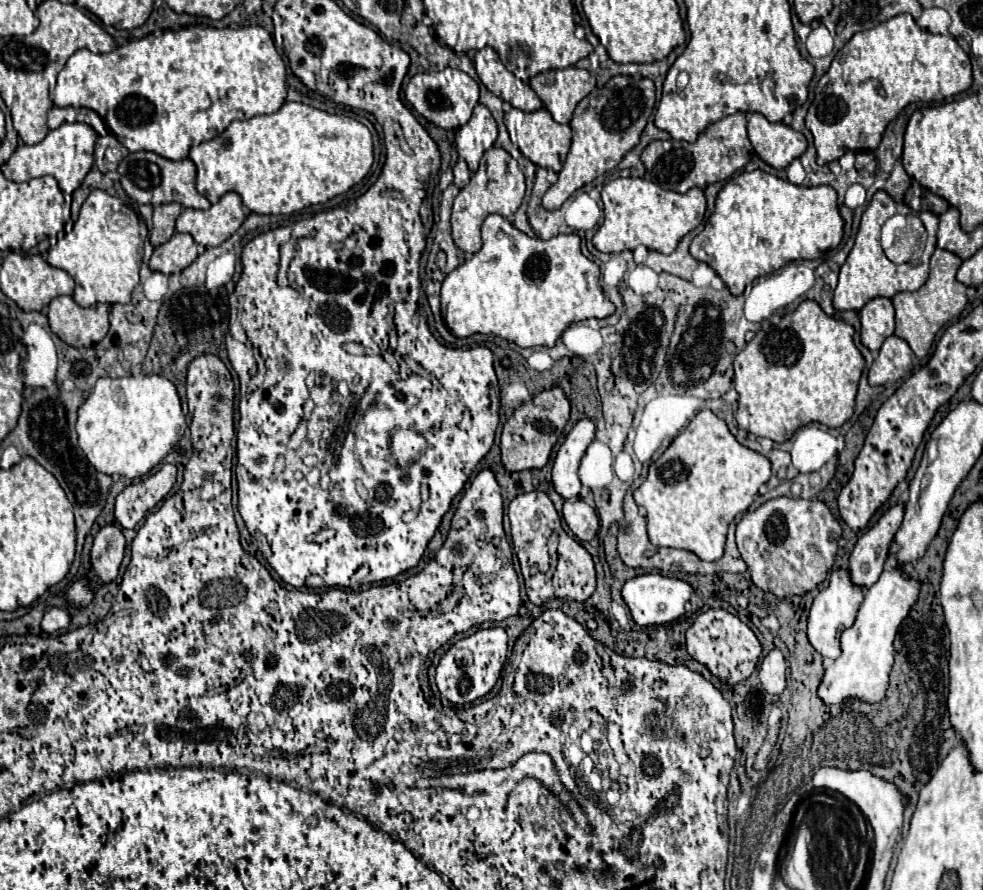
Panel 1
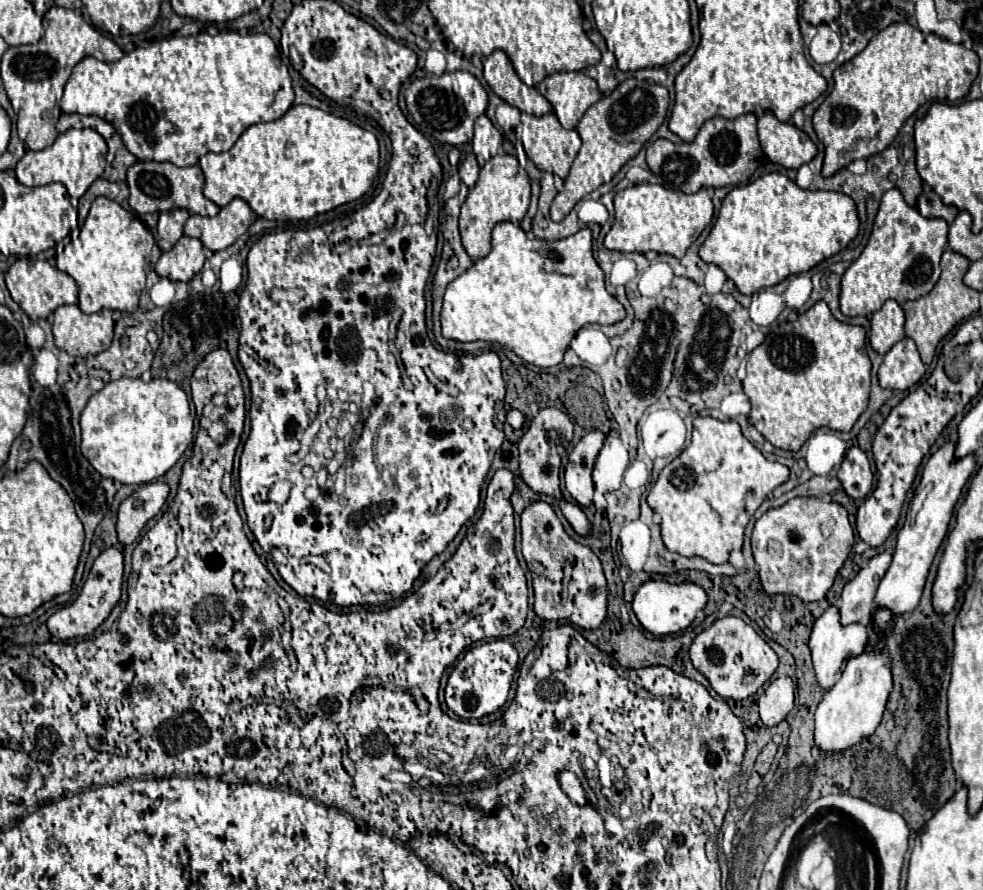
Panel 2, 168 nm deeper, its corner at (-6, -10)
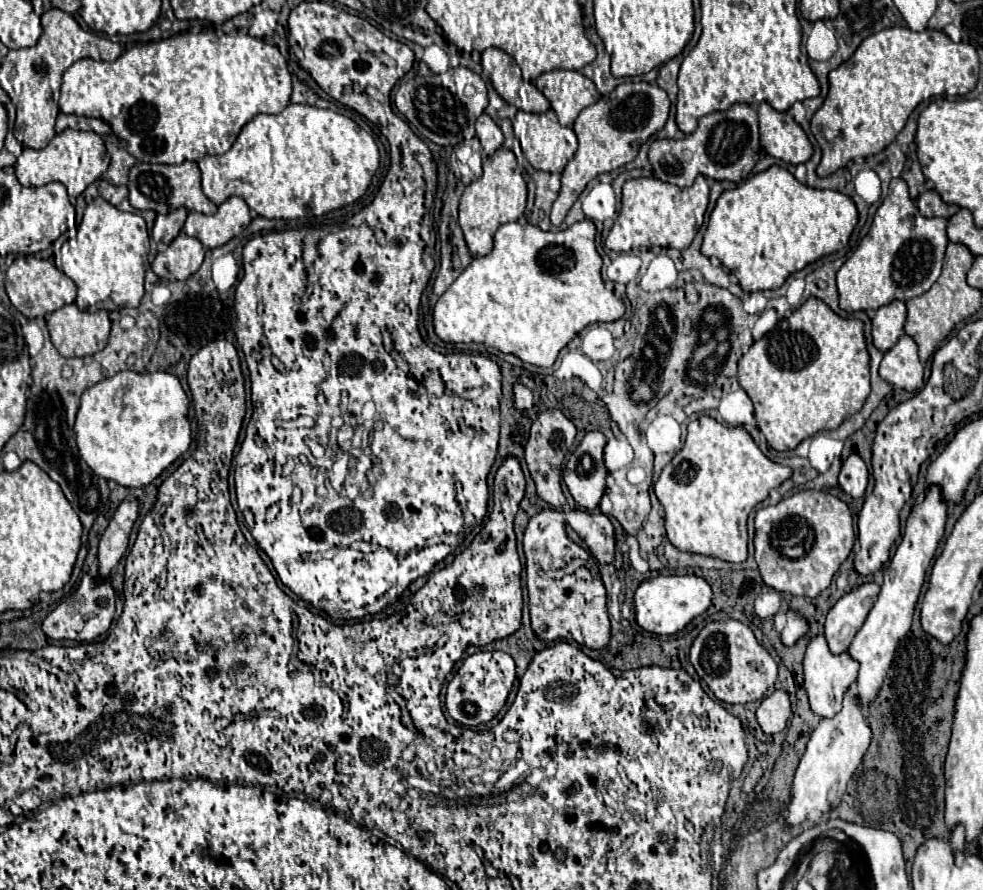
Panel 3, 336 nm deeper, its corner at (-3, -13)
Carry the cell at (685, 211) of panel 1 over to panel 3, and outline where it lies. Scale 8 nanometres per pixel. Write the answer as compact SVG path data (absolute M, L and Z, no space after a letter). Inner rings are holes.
M699 175L695 179L695 183L691 187L677 187L665 181L659 181L655 177L637 177L637 179L629 179L623 185L623 207L619 211L619 217L613 225L613 229L609 231L607 239L605 239L605 247L613 249L613 251L635 251L635 249L651 249L655 245L659 247L673 247L673 249L685 249L687 245L691 245L697 229L703 225L703 215L707 209L707 201L709 201L709 183L703 175Z

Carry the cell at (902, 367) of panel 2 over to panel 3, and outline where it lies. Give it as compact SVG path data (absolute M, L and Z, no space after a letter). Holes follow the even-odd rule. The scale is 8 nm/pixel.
M909 335L899 337L899 341L883 355L879 375L893 387L905 391L923 387L923 365L917 355L917 343Z

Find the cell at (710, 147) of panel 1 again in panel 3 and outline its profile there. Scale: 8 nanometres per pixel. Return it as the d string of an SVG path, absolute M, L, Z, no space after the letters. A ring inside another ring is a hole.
M735 103L727 111L715 111L699 119L699 127L683 139L655 139L649 147L653 175L677 187L691 187L697 175L711 179L743 181L761 157L757 109L747 103Z

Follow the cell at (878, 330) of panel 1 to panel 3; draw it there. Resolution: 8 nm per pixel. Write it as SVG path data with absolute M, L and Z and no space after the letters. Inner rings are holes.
M893 301L877 309L873 317L873 343L879 351L889 351L903 333L907 309L903 301Z

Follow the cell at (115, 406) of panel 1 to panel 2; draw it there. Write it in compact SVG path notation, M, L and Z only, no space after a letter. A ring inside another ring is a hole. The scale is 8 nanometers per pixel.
M120 378L96 392L82 416L82 456L92 468L122 484L148 484L168 472L192 444L192 416L188 398L170 380L154 378L144 384L140 378Z

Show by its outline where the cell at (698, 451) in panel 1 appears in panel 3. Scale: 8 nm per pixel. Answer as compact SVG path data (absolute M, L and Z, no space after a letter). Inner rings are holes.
M701 415L689 423L689 433L683 449L661 471L655 483L655 495L665 507L665 529L669 541L681 549L699 555L711 555L731 563L743 563L747 559L747 519L749 513L767 499L771 489L777 489L791 477L791 469L767 459L753 437L743 427L727 427L713 417Z

